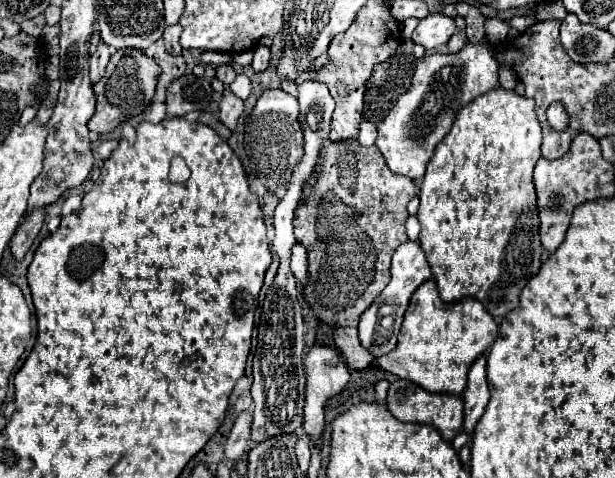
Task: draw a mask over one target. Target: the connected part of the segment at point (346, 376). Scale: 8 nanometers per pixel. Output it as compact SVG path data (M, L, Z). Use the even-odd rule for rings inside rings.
M312 344L308 348L308 352L304 354L304 368L306 368L306 406L304 406L304 430L308 440L314 446L320 446L320 436L324 430L324 404L340 394L348 380L350 380L350 372L348 366L340 354L340 350L336 348L328 348L328 346L320 346L320 344Z

